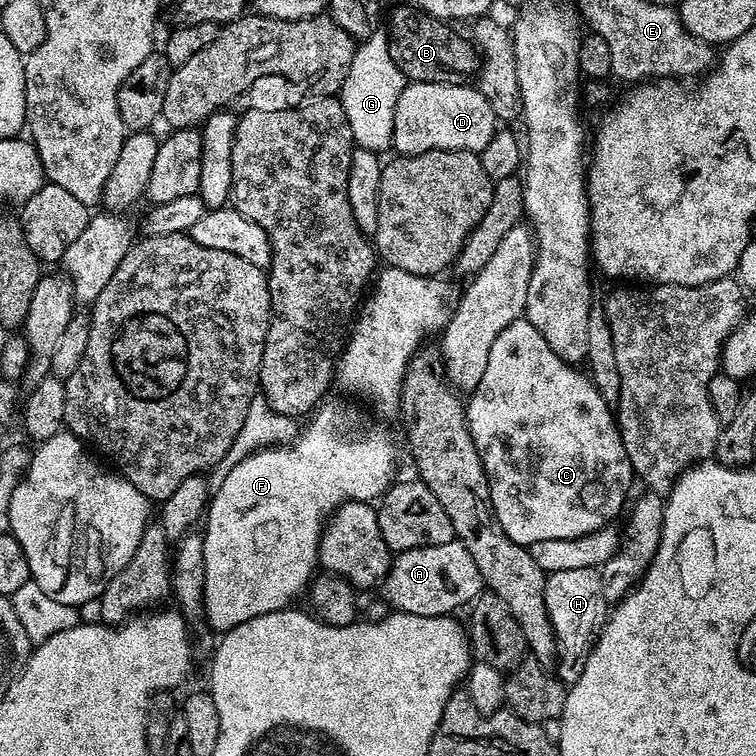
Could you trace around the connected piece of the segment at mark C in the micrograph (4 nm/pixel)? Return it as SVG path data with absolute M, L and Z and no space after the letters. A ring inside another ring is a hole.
M521 318L510 322L508 326L496 338L490 346L490 352L486 358L486 374L482 374L482 382L478 382L476 388L471 389L466 400L466 417L468 420L468 432L472 435L474 446L480 455L480 461L484 467L485 474L488 475L488 499L492 515L495 516L497 524L508 537L516 544L529 546L534 542L545 541L546 539L574 539L582 535L588 535L591 531L607 525L612 520L611 516L616 516L625 507L629 499L628 487L634 484L634 473L632 463L622 446L620 430L614 423L614 414L602 398L602 394L592 384L592 379L587 371L579 367L566 363L542 338L534 326L530 326L527 318Z

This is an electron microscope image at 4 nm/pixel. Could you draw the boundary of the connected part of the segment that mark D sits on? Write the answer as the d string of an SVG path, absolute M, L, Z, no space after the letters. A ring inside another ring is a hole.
M434 82L405 83L402 94L398 98L398 106L394 106L394 130L392 131L393 149L401 156L413 156L430 150L462 150L479 154L498 131L498 117L492 103L482 95L479 87L467 88L467 83L435 84Z

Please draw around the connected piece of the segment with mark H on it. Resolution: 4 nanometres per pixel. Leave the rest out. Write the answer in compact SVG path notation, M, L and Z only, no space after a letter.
M588 568L547 573L544 581L544 601L552 628L556 632L554 660L555 663L560 663L558 676L565 685L570 686L580 676L584 668L584 659L592 651L606 619L606 601L599 571Z

